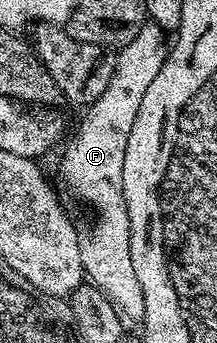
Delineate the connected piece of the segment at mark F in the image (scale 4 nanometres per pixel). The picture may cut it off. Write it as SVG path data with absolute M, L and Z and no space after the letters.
M147 22L143 26L143 30L139 30L139 34L135 34L135 38L131 38L131 42L127 42L127 46L123 46L116 53L113 61L113 73L111 74L111 82L107 82L107 90L103 90L103 94L99 94L99 98L95 103L88 105L85 121L77 128L77 133L73 136L73 142L66 148L65 157L61 160L61 176L65 179L65 184L69 188L73 188L73 192L85 204L93 207L93 212L97 217L89 224L89 229L84 229L81 236L81 261L83 262L83 270L86 277L91 281L93 287L101 289L105 293L110 302L117 307L118 312L127 314L136 322L145 319L145 299L143 298L143 286L139 286L139 278L135 274L135 262L131 262L131 222L127 218L127 202L123 198L123 154L127 154L127 138L131 135L131 125L135 123L135 114L139 114L139 105L143 102L143 94L147 94L147 86L151 86L151 82L155 82L155 74L159 74L159 70L165 65L165 57L167 55L167 40L165 44L166 29L160 28L157 24Z

